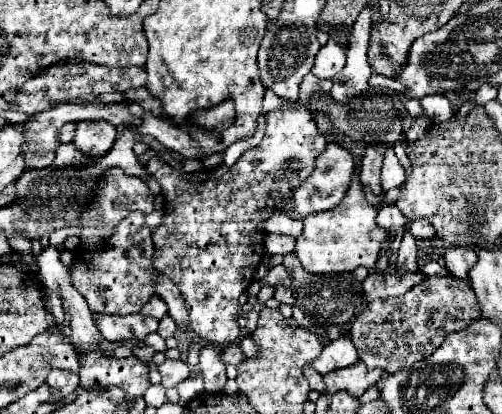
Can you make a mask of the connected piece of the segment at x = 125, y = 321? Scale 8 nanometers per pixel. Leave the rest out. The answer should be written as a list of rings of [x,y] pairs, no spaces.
[[[143,313],[137,315],[99,315],[97,327],[107,341],[123,341],[123,339],[143,339],[149,333],[155,333],[159,321],[147,317]]]

